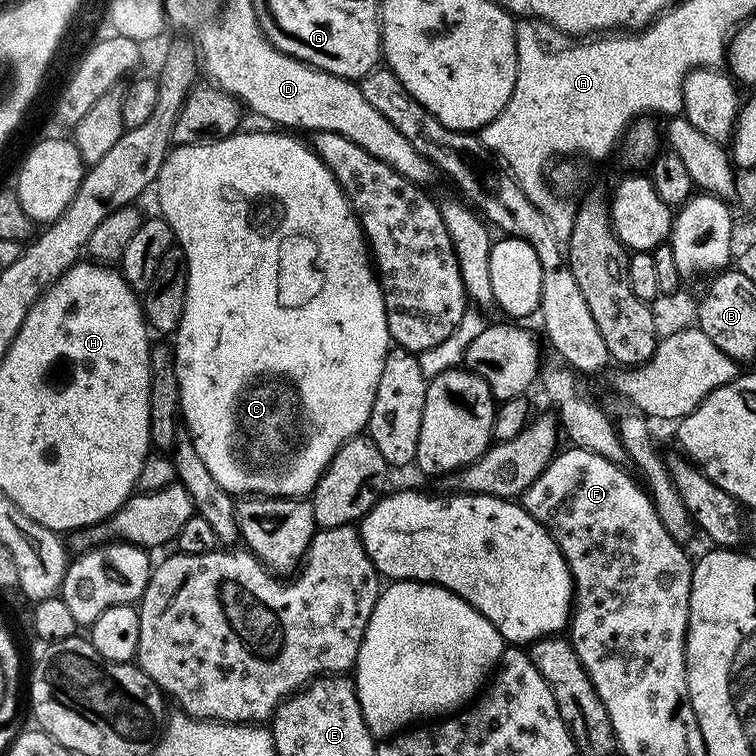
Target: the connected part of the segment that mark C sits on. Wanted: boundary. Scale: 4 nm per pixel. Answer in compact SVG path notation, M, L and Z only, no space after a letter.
M237 130L221 140L173 147L156 176L154 193L160 203L159 215L170 226L175 243L183 250L188 269L182 322L174 333L180 414L183 427L192 437L194 450L198 450L198 458L206 462L206 470L210 470L214 482L218 482L222 490L231 492L236 498L249 494L304 498L316 487L336 451L351 436L361 435L367 429L378 378L382 378L382 366L390 347L384 292L370 259L364 229L356 219L352 203L341 190L334 174L330 174L311 147L296 137L299 135L284 130L244 131Z

